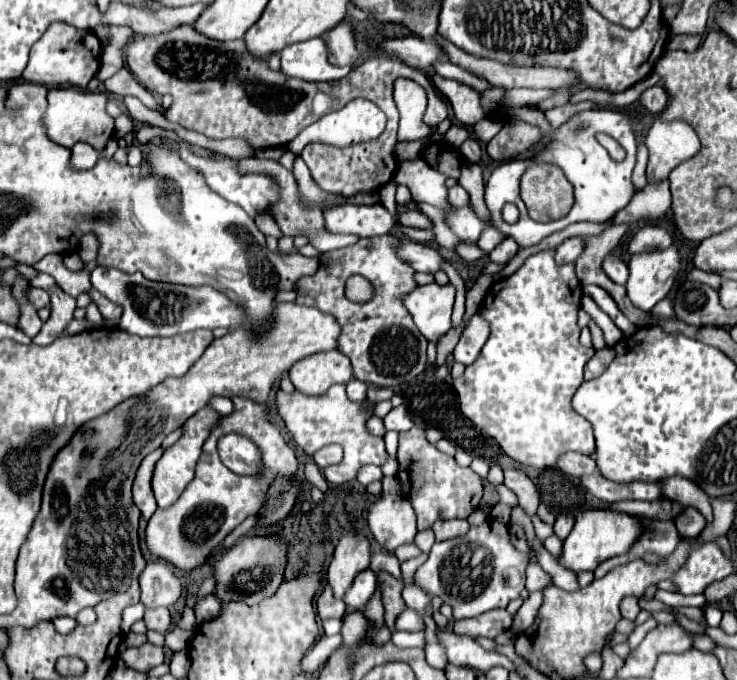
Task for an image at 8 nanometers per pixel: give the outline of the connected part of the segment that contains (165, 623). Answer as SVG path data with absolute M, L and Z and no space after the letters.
M151 608L145 612L145 624L147 628L153 628L161 634L167 634L167 630L171 628L171 616L167 608Z

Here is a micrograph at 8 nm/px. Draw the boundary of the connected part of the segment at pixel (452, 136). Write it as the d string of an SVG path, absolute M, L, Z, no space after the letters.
M453 124L453 126L445 132L445 140L451 142L451 144L455 144L457 148L459 148L467 138L469 138L469 130L463 128L463 126L457 126L457 124Z

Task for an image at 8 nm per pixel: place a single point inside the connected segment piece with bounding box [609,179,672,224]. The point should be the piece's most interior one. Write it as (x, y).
(652, 202)

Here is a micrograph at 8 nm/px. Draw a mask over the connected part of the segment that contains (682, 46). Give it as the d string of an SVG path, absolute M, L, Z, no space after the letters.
M679 34L679 36L671 36L667 42L667 50L685 50L685 52L693 52L697 50L697 46L701 44L701 36L697 34Z

